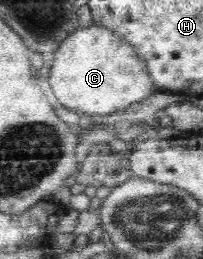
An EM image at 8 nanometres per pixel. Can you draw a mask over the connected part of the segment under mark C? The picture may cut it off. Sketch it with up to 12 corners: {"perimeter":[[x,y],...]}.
{"perimeter":[[95,24],[55,53],[51,99],[110,115],[157,91],[133,48]]}

